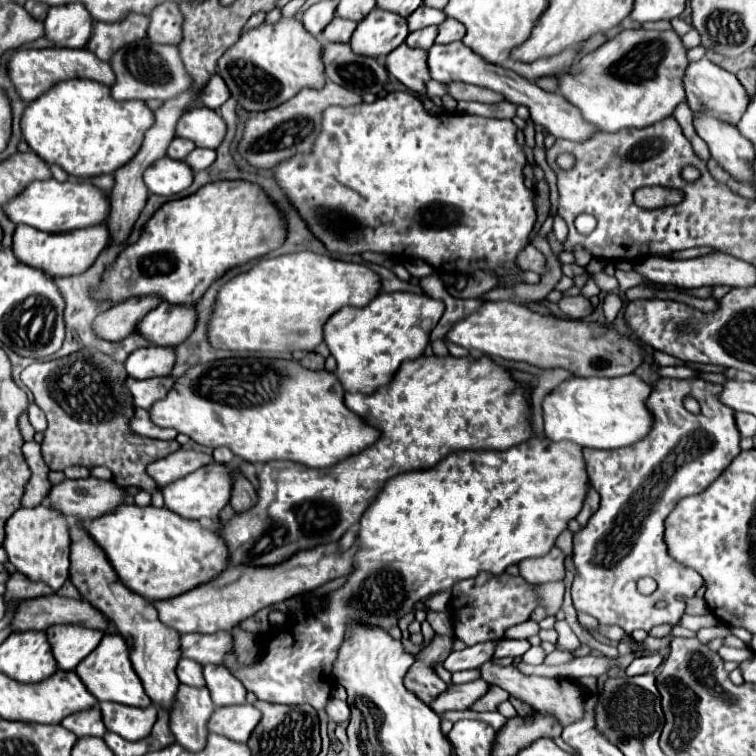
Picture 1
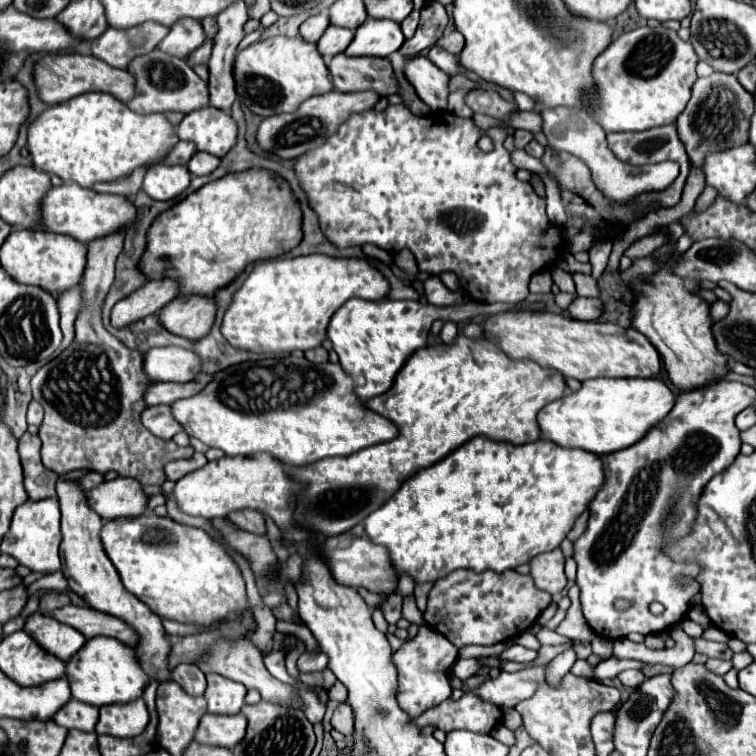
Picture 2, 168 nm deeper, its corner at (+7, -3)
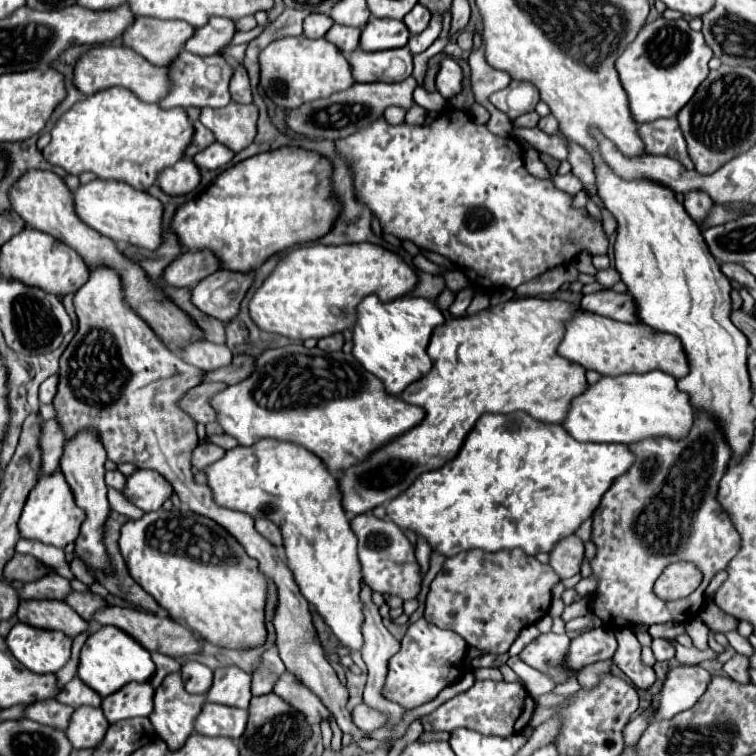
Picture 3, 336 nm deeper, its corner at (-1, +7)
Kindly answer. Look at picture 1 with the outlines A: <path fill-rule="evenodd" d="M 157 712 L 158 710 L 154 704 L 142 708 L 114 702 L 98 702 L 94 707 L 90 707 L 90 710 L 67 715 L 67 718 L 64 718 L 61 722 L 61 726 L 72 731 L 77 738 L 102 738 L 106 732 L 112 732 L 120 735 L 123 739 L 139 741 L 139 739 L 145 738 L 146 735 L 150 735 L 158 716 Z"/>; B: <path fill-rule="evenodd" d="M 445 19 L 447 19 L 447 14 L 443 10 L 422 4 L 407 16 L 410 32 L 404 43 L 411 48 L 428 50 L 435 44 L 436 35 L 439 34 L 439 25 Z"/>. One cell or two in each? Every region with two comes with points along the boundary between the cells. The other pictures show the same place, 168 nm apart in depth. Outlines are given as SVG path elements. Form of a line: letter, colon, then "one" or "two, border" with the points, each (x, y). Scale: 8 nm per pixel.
A: two, border (98, 704), (102, 722), (107, 731)
B: two, border (438, 26), (436, 24), (430, 25), (410, 32)

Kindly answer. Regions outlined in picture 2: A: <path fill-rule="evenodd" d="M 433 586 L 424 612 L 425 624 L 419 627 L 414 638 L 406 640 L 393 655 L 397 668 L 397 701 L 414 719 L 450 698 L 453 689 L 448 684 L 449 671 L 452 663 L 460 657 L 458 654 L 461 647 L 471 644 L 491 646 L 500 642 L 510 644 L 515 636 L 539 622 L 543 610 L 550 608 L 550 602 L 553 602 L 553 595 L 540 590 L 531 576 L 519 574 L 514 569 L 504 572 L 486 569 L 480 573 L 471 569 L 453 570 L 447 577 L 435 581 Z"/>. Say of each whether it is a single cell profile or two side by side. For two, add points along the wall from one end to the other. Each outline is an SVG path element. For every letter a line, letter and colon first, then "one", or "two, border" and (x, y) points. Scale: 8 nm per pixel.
A: two, border (425, 624), (439, 631), (459, 648)

